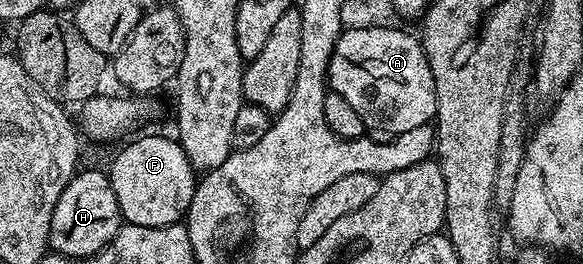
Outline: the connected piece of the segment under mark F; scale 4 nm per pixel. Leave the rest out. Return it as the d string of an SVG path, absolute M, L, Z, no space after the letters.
M140 137L137 141L129 140L129 145L112 161L110 176L114 199L118 199L120 216L129 225L162 227L177 224L187 214L194 199L197 170L192 168L179 140L169 137Z

